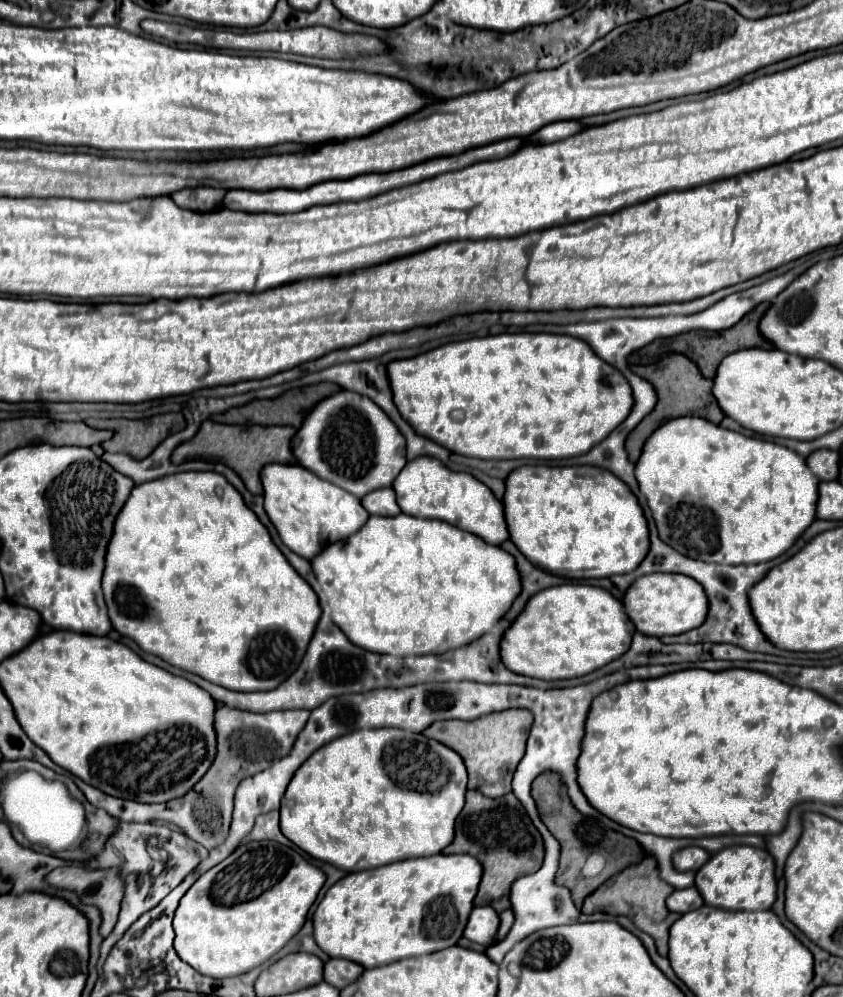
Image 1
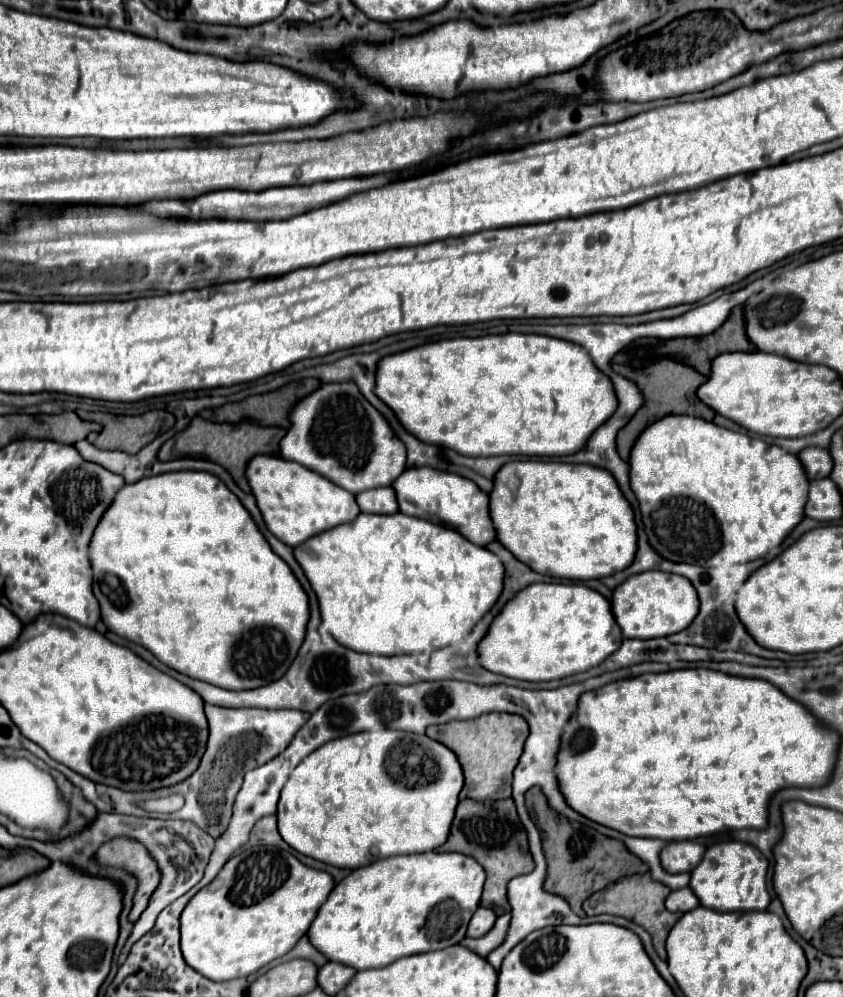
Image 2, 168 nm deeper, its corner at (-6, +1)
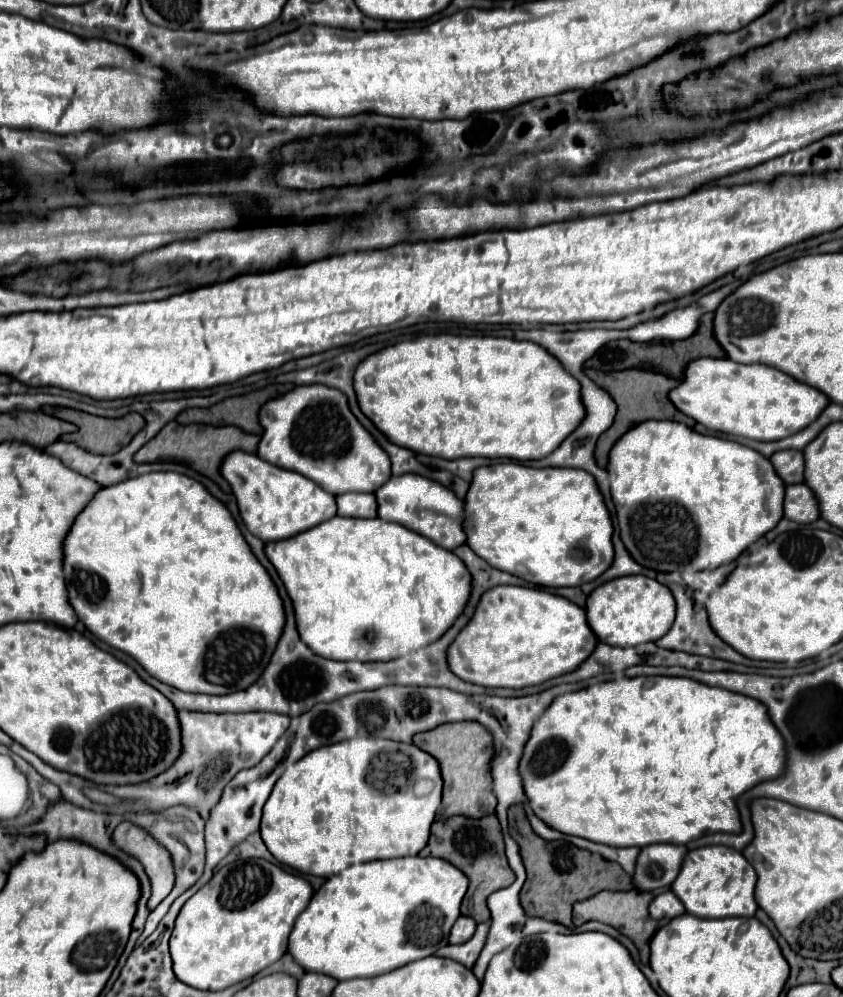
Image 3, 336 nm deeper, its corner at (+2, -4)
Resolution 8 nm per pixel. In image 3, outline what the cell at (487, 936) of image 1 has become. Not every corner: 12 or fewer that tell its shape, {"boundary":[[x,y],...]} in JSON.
{"boundary":[[460,916],[450,944],[464,944],[476,932],[476,920]]}

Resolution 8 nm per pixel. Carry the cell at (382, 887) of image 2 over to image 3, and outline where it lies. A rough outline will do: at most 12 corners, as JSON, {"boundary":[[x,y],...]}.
{"boundary":[[442,858],[352,864],[288,952],[336,980],[448,944],[468,890]]}

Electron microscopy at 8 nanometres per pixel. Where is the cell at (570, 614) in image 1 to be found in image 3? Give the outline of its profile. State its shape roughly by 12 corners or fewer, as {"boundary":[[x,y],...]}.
{"boundary":[[488,590],[448,648],[492,688],[574,672],[598,644],[584,608]]}

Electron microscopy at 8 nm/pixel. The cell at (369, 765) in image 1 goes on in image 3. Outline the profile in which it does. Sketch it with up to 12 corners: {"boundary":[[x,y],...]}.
{"boundary":[[352,738],[288,766],[264,804],[278,862],[324,878],[416,856],[438,760]]}

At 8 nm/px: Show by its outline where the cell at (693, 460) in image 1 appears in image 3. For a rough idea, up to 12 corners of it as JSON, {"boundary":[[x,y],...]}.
{"boundary":[[648,420],[610,450],[622,542],[730,564],[784,518],[766,456]]}

